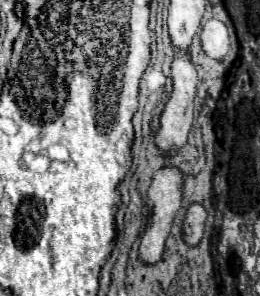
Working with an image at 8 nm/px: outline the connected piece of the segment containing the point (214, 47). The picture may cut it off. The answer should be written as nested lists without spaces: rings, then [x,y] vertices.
[[[216,19],[206,21],[202,35],[200,35],[204,53],[212,59],[222,59],[228,53],[228,45],[230,45],[230,41],[226,41],[226,37],[228,37],[228,31],[222,21],[216,21]]]

